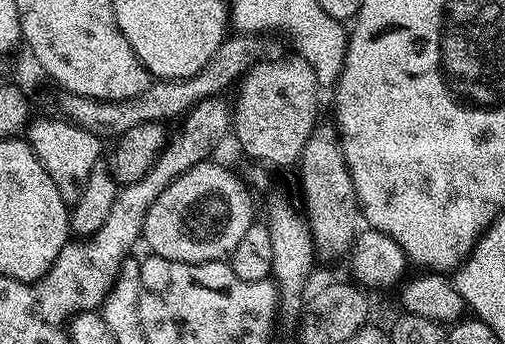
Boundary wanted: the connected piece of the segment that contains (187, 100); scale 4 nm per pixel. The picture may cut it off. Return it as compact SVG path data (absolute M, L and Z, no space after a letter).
M250 35L227 36L212 55L212 59L208 59L208 63L204 63L204 67L200 67L200 71L196 71L194 75L175 81L151 80L150 86L140 91L140 95L132 95L132 99L105 101L65 91L59 92L58 109L62 112L59 114L71 125L79 125L84 131L92 131L92 135L103 139L117 139L140 123L149 121L170 123L173 117L178 119L189 113L196 103L225 94L224 91L230 84L233 86L246 70L251 69L260 57L258 45L254 41L257 40Z

